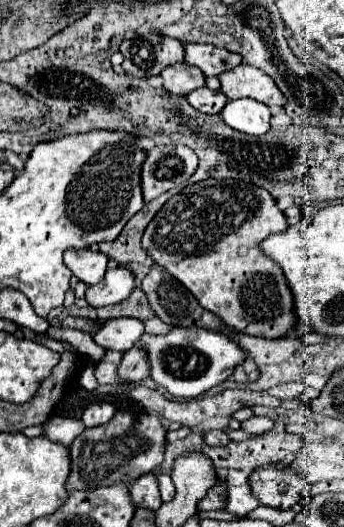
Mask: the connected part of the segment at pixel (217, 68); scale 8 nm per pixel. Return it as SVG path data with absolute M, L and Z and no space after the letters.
M187 43L185 45L185 61L189 65L199 67L207 77L219 75L227 69L233 69L241 63L241 55L231 53L227 49L219 49L209 43Z

